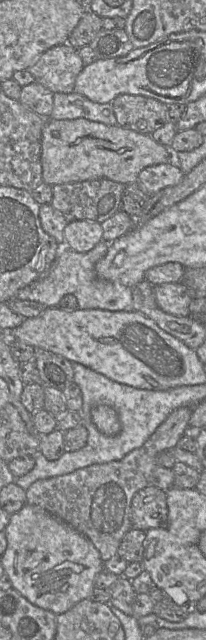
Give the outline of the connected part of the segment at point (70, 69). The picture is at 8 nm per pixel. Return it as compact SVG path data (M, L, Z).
M65 43L47 50L27 70L51 92L72 93L84 66L78 50Z

